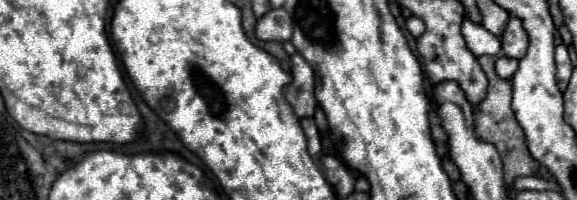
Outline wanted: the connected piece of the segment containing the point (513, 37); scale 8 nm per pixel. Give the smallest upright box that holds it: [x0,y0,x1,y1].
[502,16,526,58]

